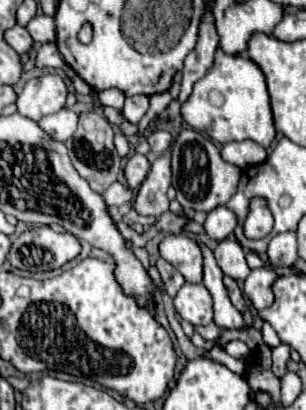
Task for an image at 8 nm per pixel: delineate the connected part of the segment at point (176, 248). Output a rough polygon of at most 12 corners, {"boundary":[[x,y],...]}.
{"boundary":[[166,235],[160,257],[188,283],[202,283],[202,253],[188,235]]}

